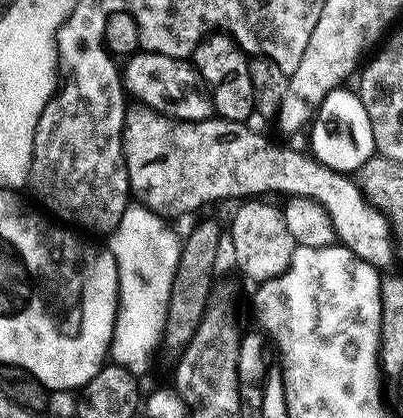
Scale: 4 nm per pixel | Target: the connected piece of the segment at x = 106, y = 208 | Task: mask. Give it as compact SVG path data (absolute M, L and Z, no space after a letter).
M77 80L60 85L59 91L49 101L37 123L33 139L33 157L29 163L28 187L50 208L57 212L58 221L80 230L108 237L119 226L125 209L131 203L129 172L125 168L125 152L117 152L121 137L117 134L117 120L109 120L109 112L81 112L77 104Z

